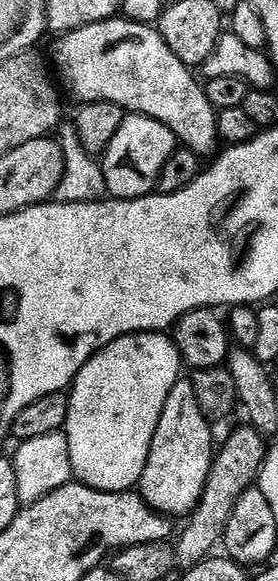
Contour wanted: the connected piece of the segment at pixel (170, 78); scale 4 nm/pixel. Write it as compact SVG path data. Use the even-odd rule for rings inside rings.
M121 18L78 27L58 38L52 62L60 82L69 86L78 104L114 103L126 112L146 115L172 129L188 150L212 156L219 144L219 112L211 105L204 86L197 84L196 74L175 57L156 26Z

